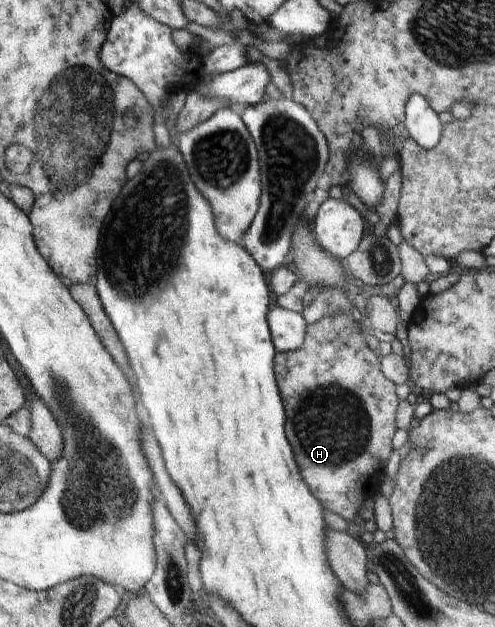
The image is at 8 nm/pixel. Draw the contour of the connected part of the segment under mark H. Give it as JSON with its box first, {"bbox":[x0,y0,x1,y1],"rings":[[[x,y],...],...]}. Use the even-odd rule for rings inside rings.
{"bbox":[274,312,399,521],"rings":[[[352,312],[307,323],[305,329],[306,337],[300,349],[278,351],[274,355],[276,383],[286,411],[286,435],[312,495],[320,497],[318,501],[324,509],[349,521],[360,511],[364,501],[378,493],[387,476],[385,467],[393,450],[392,436],[397,428],[394,420],[399,402],[396,385],[382,373],[381,357],[366,345]]]}

